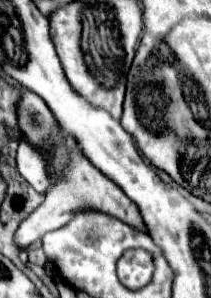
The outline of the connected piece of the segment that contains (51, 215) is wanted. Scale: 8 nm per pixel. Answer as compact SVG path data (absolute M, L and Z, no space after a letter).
M66 137L68 141L68 149L72 149L72 165L68 165L68 173L64 173L64 177L60 177L62 181L54 183L54 187L50 187L46 191L46 199L44 203L30 215L22 221L22 225L18 227L16 231L16 245L26 249L30 247L34 241L42 239L44 233L52 231L52 229L60 229L62 225L66 225L66 221L70 221L78 211L86 211L86 209L92 209L92 211L100 211L100 213L106 213L106 215L112 215L120 221L126 221L128 225L140 229L140 231L146 231L144 223L142 223L142 217L140 217L140 211L138 207L134 205L134 201L130 201L126 197L126 193L110 179L104 177L104 173L100 173L82 153L80 153L80 147L76 143L74 137Z

